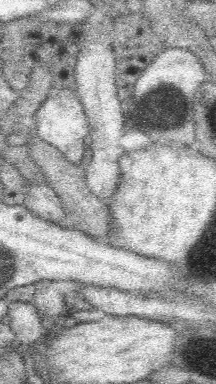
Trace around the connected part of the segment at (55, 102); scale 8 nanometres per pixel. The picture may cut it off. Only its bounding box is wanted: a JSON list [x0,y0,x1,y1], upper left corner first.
[34,88,90,164]

